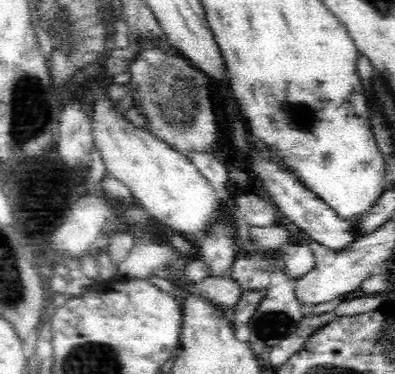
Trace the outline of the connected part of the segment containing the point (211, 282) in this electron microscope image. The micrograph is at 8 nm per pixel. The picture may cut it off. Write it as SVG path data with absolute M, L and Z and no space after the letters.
M230 274L208 276L198 284L194 284L190 289L196 295L202 295L204 299L208 299L212 303L220 303L220 305L226 305L227 307L234 307L242 294L240 285L236 283L236 279Z

